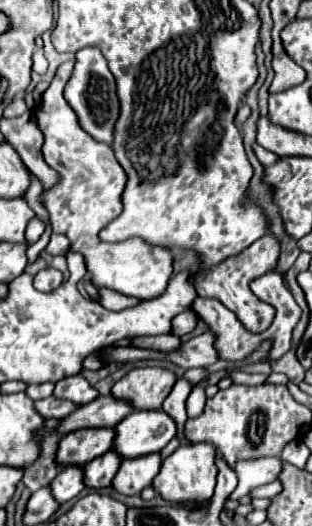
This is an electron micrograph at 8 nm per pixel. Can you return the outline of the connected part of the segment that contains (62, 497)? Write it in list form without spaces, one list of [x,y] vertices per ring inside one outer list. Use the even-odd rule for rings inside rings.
[[[68,465],[50,485],[52,495],[58,503],[66,503],[74,499],[86,485],[82,483],[82,467],[78,465]]]

